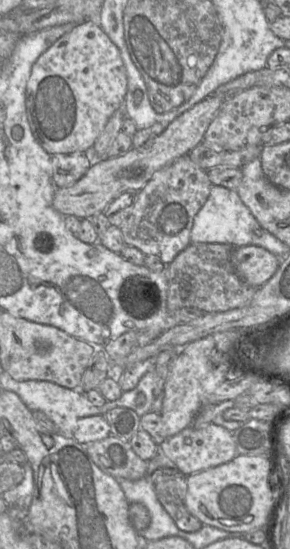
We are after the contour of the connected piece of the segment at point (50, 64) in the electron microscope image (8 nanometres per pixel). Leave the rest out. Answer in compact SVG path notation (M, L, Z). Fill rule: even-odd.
M85 20L58 39L32 67L26 90L26 109L35 139L50 155L86 152L112 115L122 109L127 87L127 71L118 47L97 21Z

